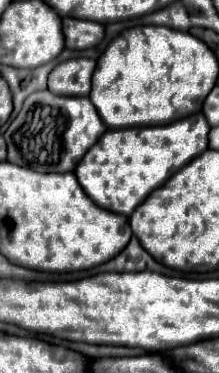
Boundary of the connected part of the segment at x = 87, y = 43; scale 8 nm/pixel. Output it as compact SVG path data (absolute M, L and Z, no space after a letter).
M64 17L64 37L66 37L66 47L68 49L88 49L96 47L104 39L104 25L98 21L88 21L88 19L74 19L74 17Z

